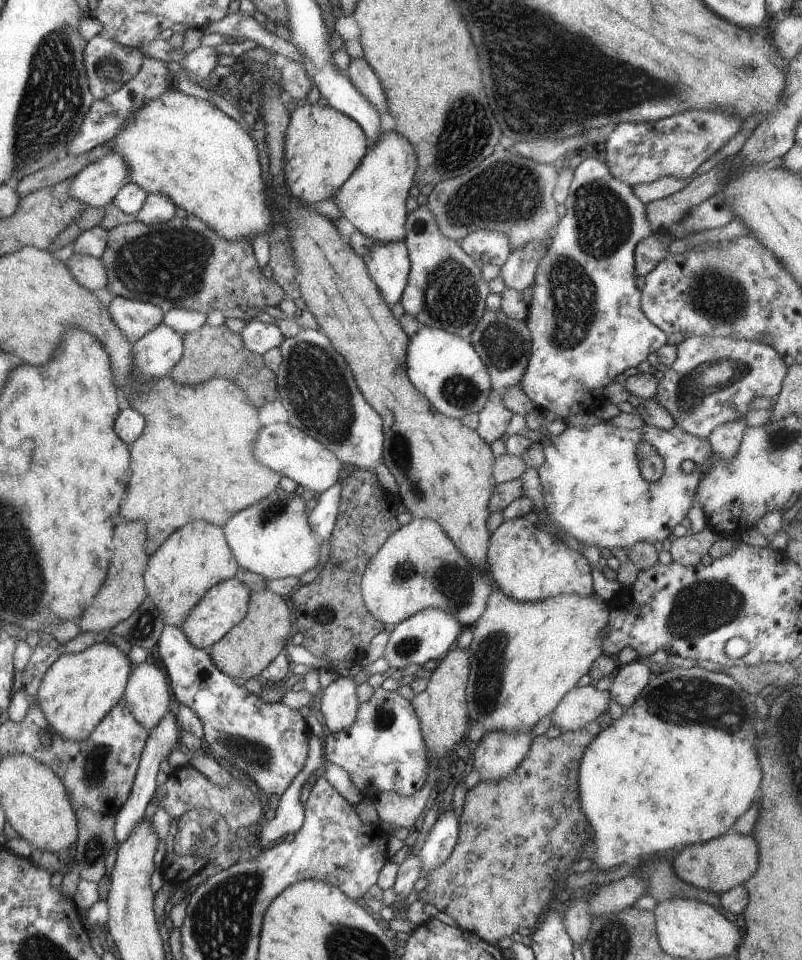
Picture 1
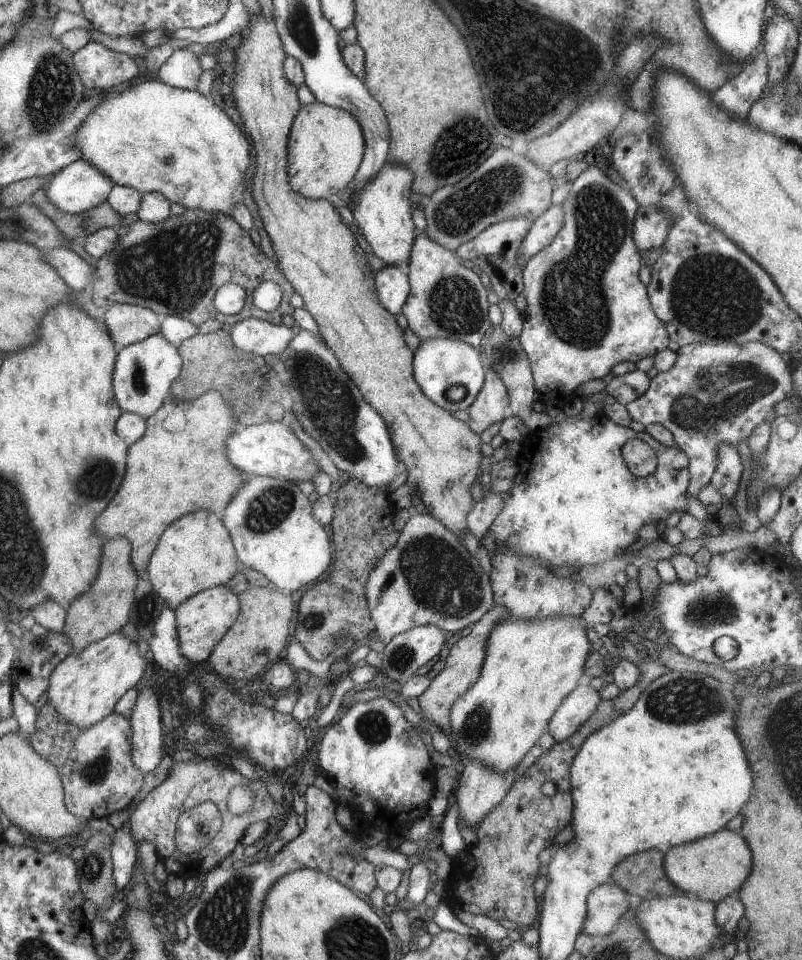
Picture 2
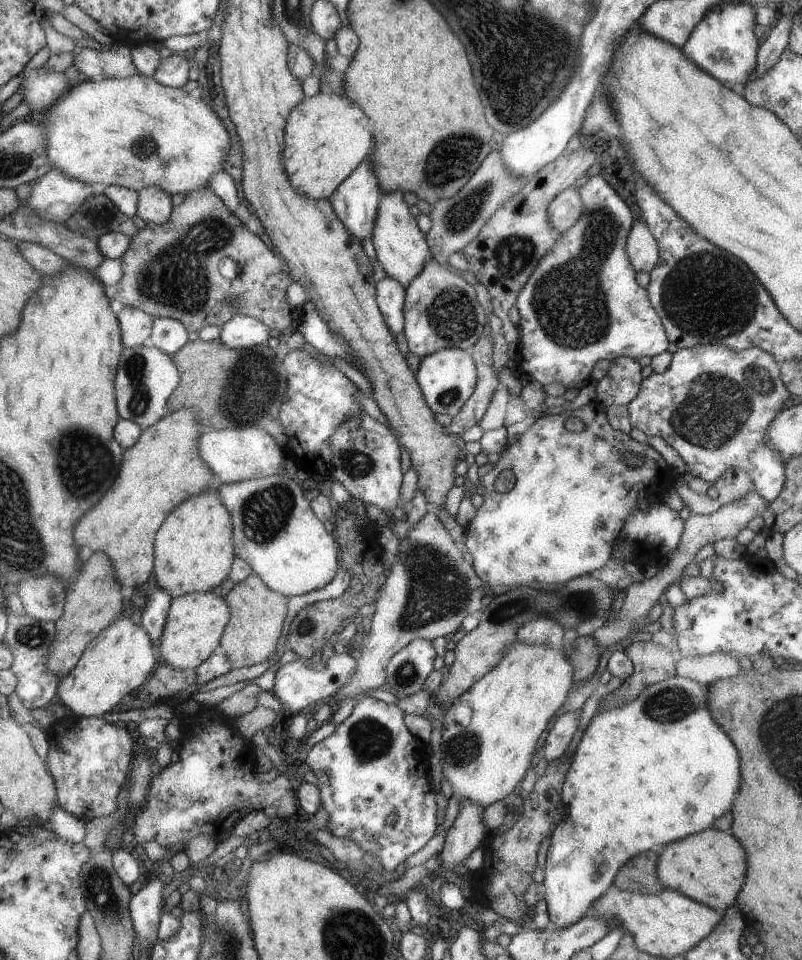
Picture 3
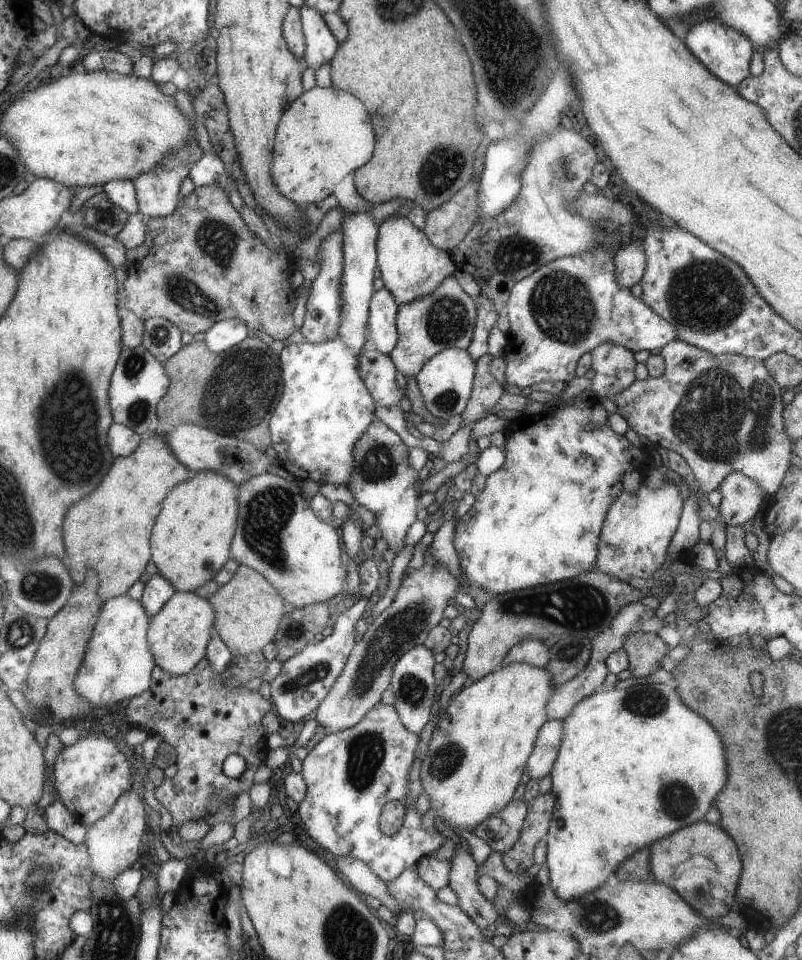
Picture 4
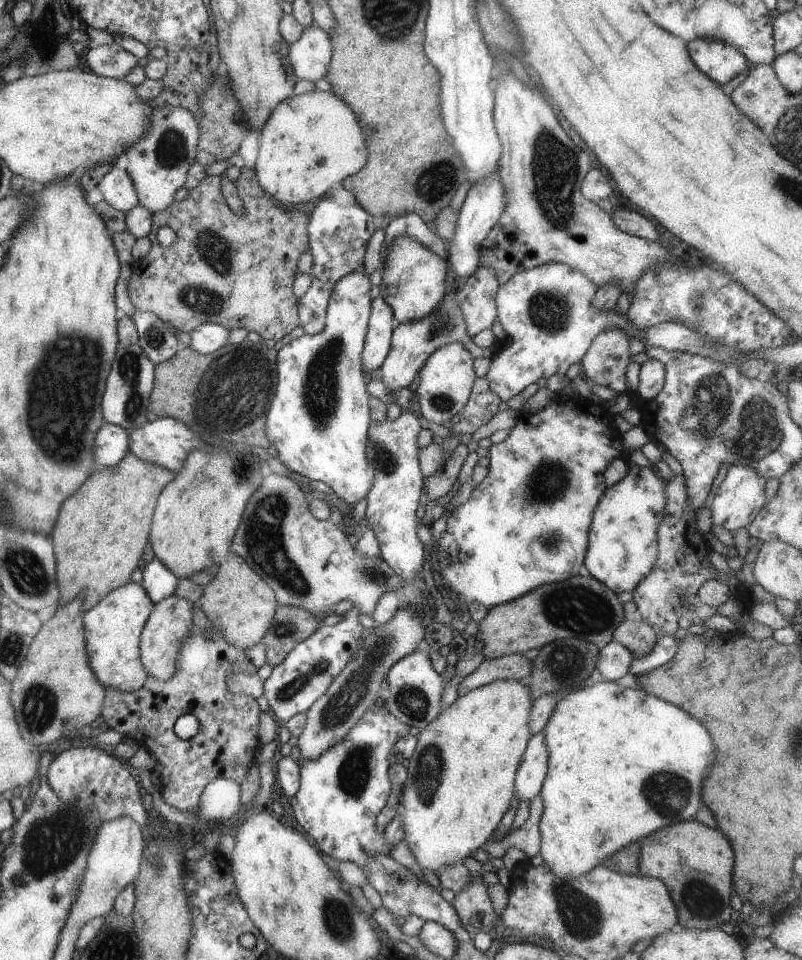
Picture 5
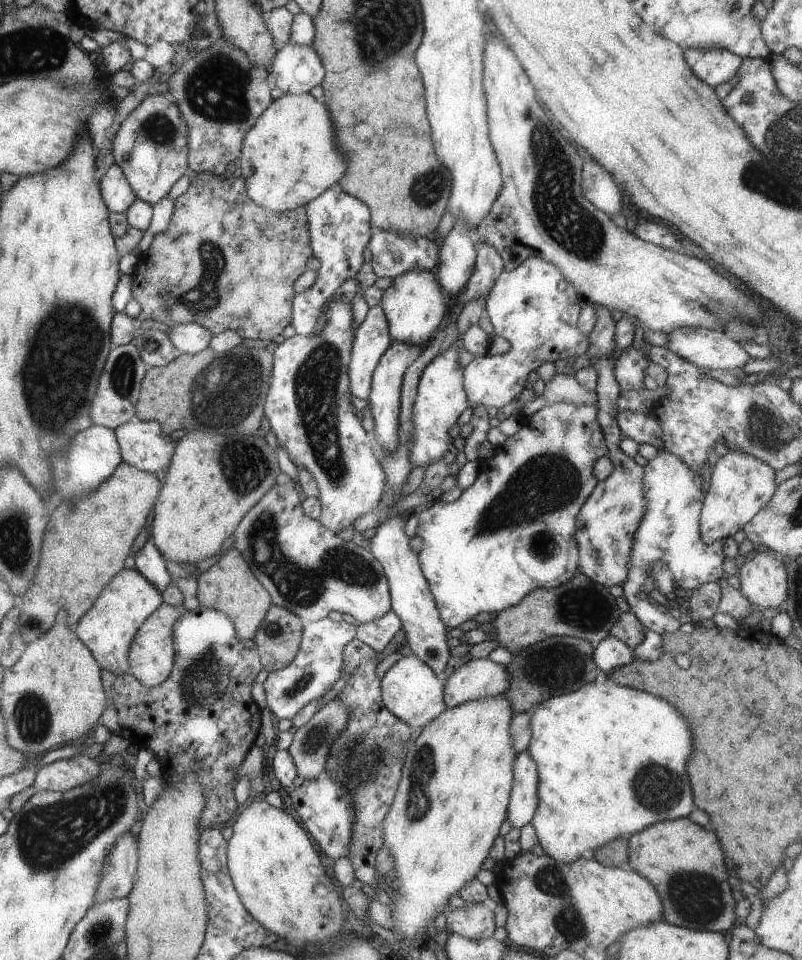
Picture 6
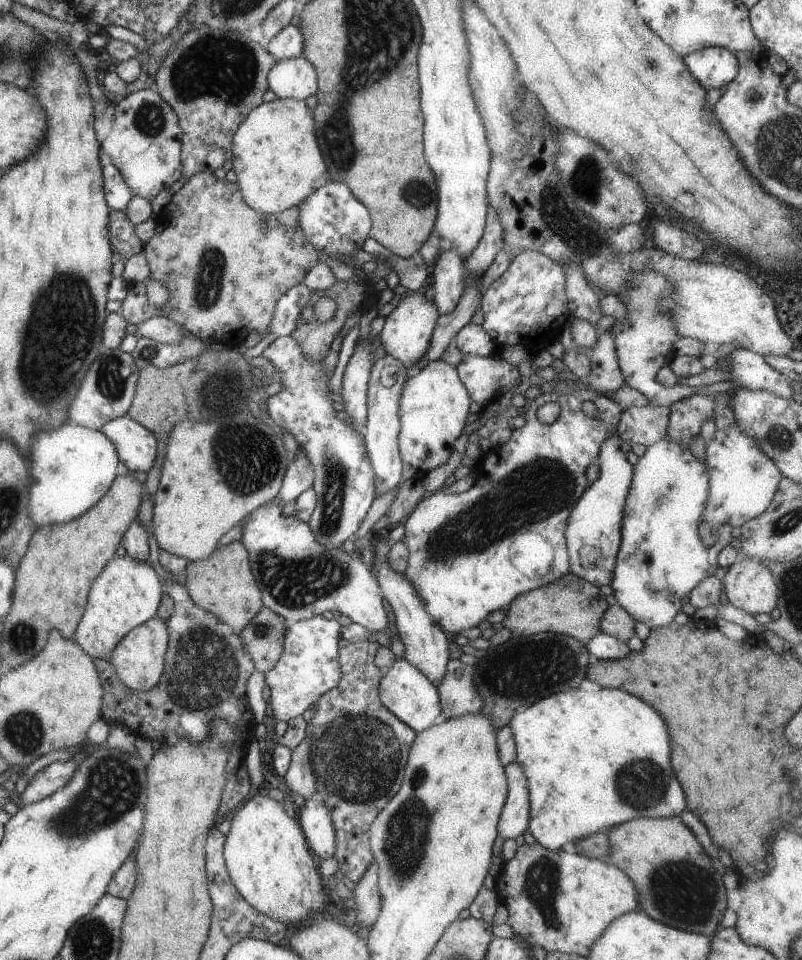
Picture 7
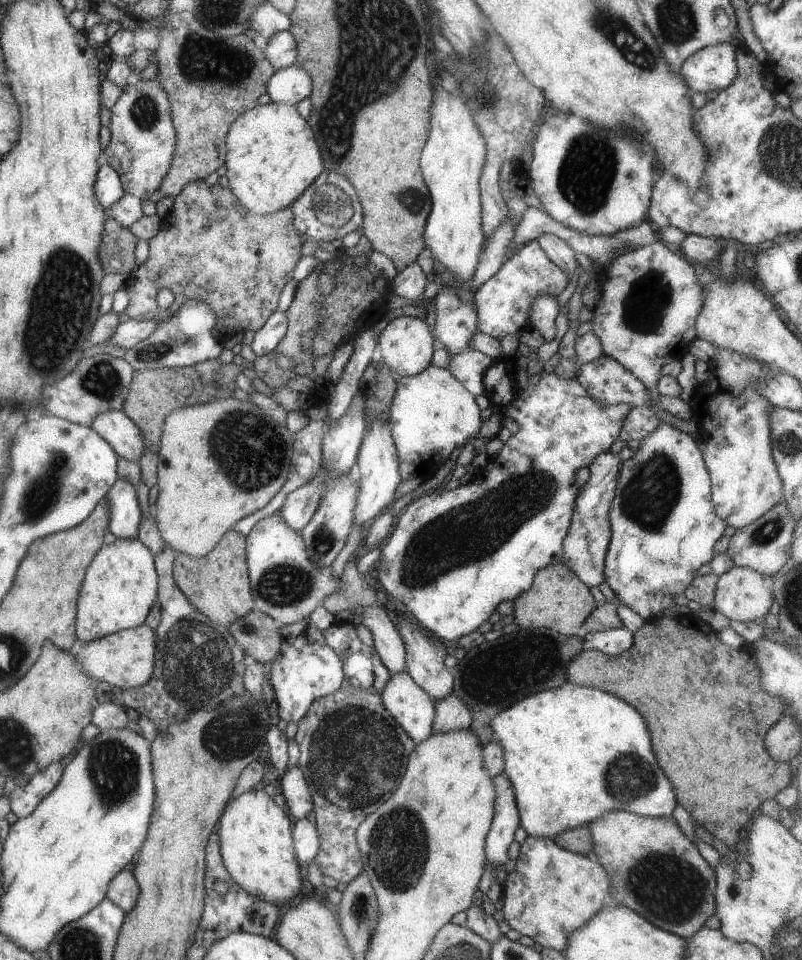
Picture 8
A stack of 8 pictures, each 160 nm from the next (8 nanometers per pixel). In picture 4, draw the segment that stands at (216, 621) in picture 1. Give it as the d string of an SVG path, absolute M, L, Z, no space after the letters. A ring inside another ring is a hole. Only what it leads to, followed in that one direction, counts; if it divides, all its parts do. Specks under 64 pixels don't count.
M174 591L154 614L147 627L146 641L154 663L170 675L187 674L203 657L213 630L214 612L208 600L191 591Z

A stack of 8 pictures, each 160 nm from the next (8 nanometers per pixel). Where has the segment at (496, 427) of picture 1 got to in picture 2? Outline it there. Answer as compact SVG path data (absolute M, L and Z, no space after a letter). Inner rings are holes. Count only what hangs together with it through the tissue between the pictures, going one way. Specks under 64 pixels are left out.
M487 369L479 392L465 409L469 416L468 427L479 435L487 426L495 422L499 424L508 415L508 404L505 385L492 369Z

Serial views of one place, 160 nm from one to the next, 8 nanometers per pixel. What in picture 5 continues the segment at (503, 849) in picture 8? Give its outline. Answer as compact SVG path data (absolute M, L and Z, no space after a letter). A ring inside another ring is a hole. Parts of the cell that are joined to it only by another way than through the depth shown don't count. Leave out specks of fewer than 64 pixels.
M541 729L529 737L514 776L514 793L518 800L529 802L540 792L548 765L548 752Z

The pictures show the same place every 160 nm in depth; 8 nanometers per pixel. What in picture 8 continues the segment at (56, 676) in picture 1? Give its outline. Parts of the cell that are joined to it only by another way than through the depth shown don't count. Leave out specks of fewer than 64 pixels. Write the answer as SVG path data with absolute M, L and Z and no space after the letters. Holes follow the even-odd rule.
M116 538L113 544L103 545L87 565L78 592L74 626L76 638L88 643L118 630L130 629L140 625L144 622L151 605L157 602L156 586L157 575L154 569L154 556L146 546L143 546L142 542L139 542L138 538Z

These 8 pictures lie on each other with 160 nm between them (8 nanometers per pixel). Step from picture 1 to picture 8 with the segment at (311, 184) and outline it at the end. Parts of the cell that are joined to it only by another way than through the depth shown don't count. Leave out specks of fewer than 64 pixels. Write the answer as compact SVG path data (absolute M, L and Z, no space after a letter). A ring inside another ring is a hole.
M273 101L243 111L229 125L224 165L225 176L228 178L227 188L240 206L254 215L266 215L289 207L324 169L319 147L312 137L308 122L297 113L294 105Z

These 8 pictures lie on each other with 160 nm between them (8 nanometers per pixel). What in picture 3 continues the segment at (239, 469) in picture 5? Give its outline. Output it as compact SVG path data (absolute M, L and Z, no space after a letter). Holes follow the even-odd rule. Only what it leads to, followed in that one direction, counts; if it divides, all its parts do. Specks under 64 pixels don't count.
M217 488L181 501L163 520L153 539L153 578L157 588L163 589L171 598L189 593L211 591L227 577L234 556L232 526L229 513L220 501Z

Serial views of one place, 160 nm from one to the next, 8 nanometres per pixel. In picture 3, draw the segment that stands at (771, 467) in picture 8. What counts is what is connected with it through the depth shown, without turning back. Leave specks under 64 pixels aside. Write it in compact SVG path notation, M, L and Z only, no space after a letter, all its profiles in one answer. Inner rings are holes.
M731 467L726 468L711 485L717 491L717 506L738 501L754 488L751 477L743 469Z

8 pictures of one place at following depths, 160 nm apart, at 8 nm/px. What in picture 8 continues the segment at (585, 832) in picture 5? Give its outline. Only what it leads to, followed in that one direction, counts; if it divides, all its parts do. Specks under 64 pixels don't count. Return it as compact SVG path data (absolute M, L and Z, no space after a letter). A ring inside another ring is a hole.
M565 681L557 688L553 688L553 690L545 690L545 692L537 692L537 694L525 696L523 700L519 700L513 706L505 708L495 718L491 718L490 727L493 739L501 747L504 758L504 770L501 773L508 778L508 781L511 781L520 826L527 835L552 840L555 835L564 830L574 829L581 825L589 826L592 820L599 818L607 811L625 811L644 817L668 817L673 812L673 808L675 808L675 794L673 794L671 784L665 778L663 770L657 766L657 760L653 756L651 742L649 742L649 732L647 732L647 726L645 726L641 714L633 706L629 706L627 701L617 698L615 695L607 694L607 691L599 690L596 687L579 686Z

